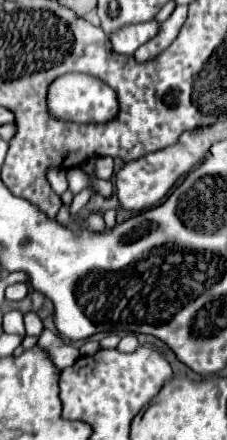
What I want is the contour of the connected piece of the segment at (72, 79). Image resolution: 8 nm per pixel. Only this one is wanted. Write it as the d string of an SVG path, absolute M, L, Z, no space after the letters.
M65 74L57 78L49 88L49 110L63 120L105 122L117 114L119 106L117 106L115 92L109 86L105 86L105 82L89 74Z

